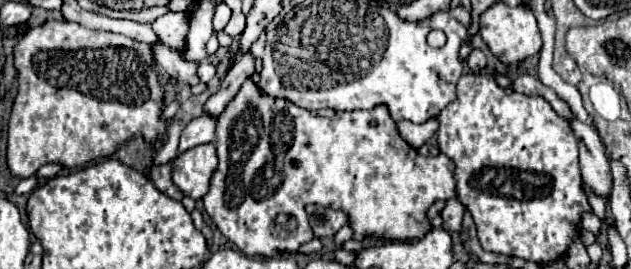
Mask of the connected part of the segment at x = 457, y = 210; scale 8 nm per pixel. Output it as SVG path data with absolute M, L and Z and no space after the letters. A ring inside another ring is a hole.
M450 198L450 200L446 202L446 206L444 206L444 210L440 212L440 216L442 216L442 220L444 220L444 226L446 226L448 230L456 230L456 232L460 232L462 214L464 214L462 204L460 204L456 198Z

